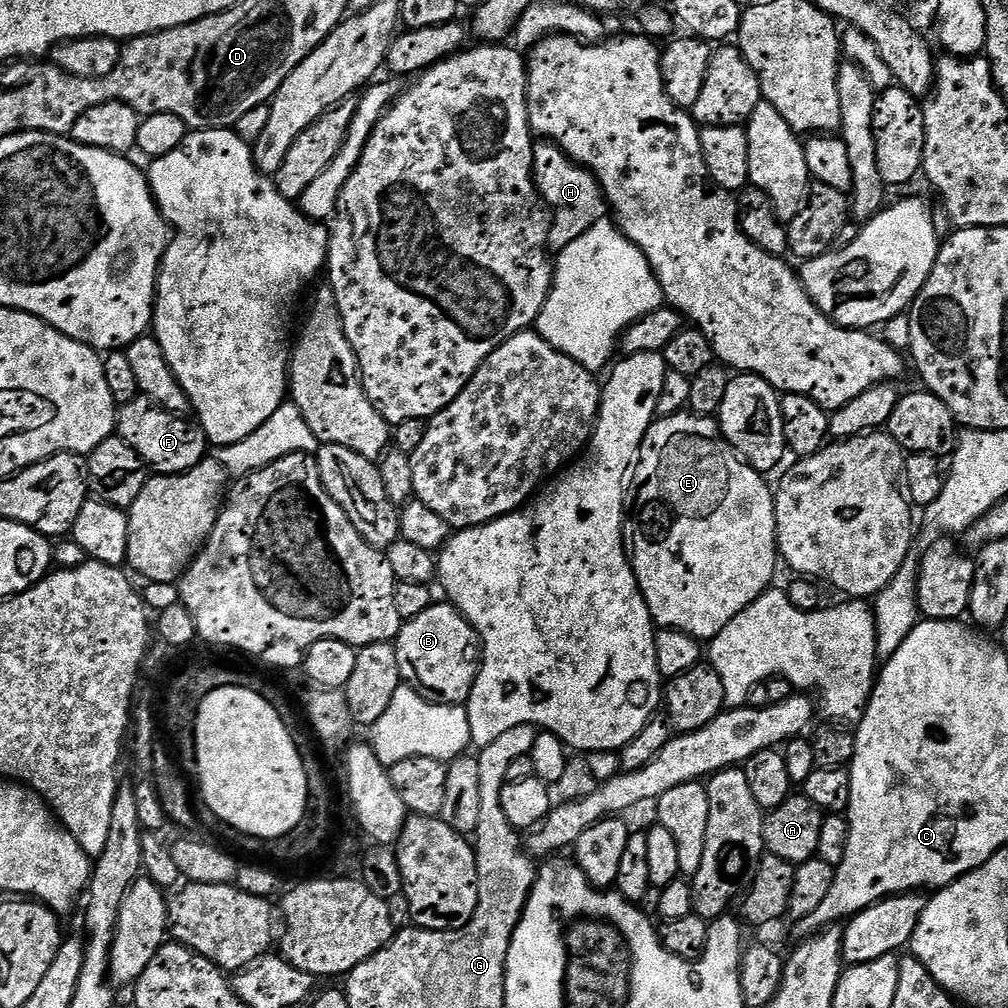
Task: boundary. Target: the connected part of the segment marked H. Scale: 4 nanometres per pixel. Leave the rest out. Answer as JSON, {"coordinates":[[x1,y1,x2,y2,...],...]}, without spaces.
{"coordinates":[[537,139,533,143,532,153,532,176,536,180,536,191,550,213,548,247,553,253,558,254,563,248,570,246,570,242,582,238,595,224,601,223,607,217,604,215,609,215,610,209,593,172,589,172,580,164,575,164,552,141]]}

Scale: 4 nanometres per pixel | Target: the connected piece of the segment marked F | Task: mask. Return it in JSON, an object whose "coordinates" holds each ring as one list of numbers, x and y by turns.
{"coordinates":[[143,394,119,409,118,434,126,443,134,446,134,450,138,450,153,473,162,476,177,476,179,472,188,472,202,463,210,452,210,441,199,423,168,412]]}

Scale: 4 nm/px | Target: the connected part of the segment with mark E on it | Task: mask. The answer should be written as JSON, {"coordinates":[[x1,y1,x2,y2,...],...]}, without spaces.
{"coordinates":[[685,410,677,412,675,416,660,416,653,420,648,427,648,432,640,444,638,459,634,465,634,484,636,488,636,501,631,501,630,511,624,521,624,550,628,554,628,562,632,566,632,572,636,575,636,585,644,595,646,606,652,615,653,624,660,628,677,628,701,642,710,642,746,606,750,606,761,596,773,587,775,560,778,555,776,547,776,497,773,489,768,489,768,484,763,475,756,469,749,466,748,461,728,443,727,438,722,434,719,423,707,416,695,415]]}

